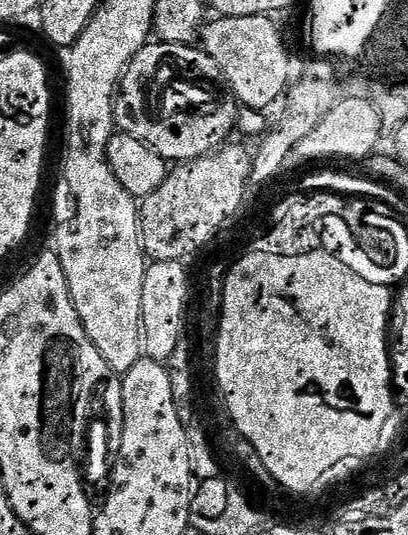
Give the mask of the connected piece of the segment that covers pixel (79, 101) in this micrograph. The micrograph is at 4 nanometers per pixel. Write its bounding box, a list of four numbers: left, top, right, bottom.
[52,73,149,374]

